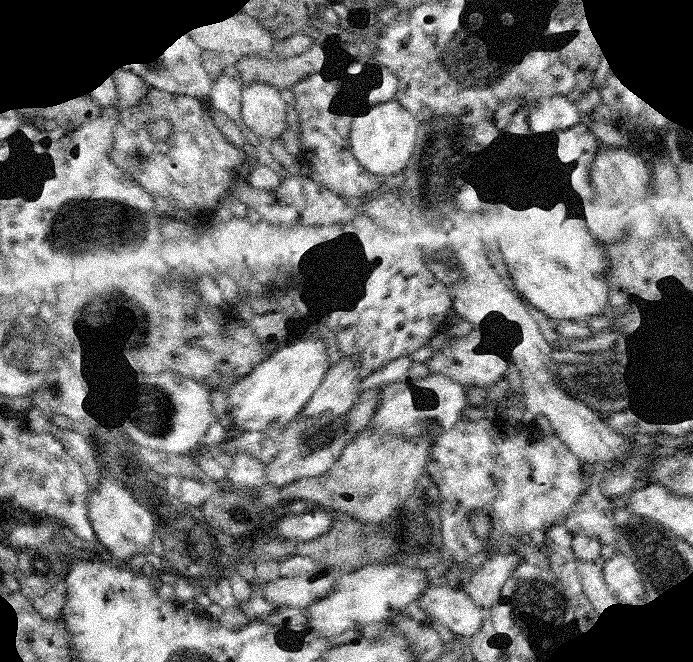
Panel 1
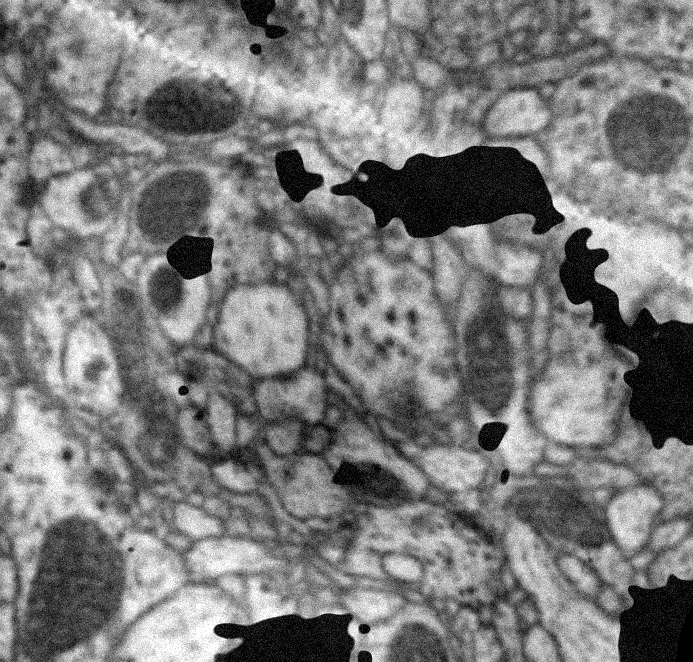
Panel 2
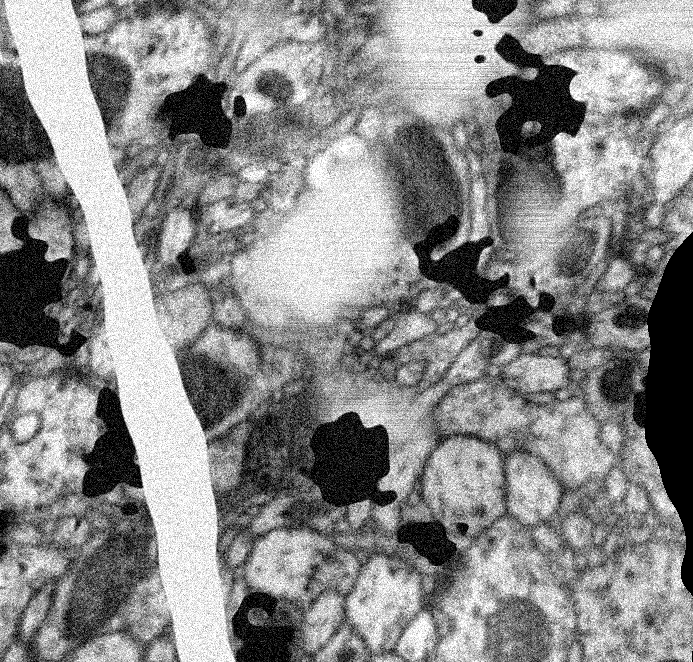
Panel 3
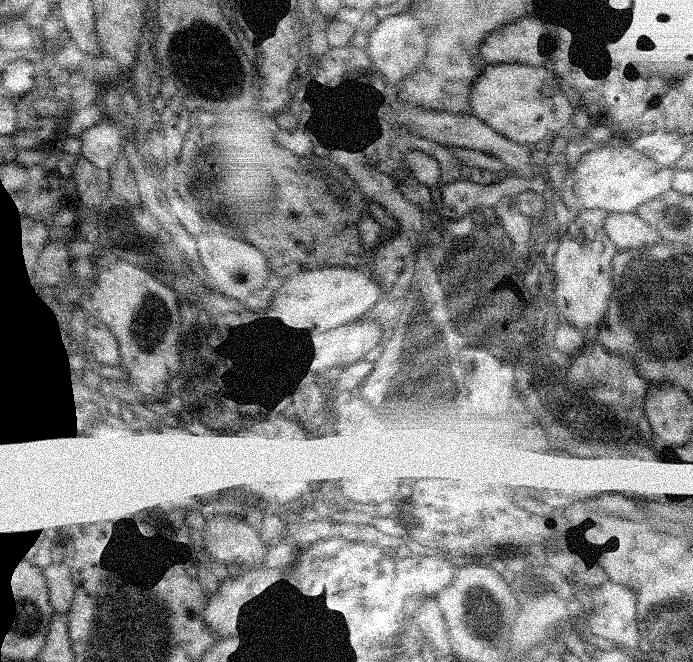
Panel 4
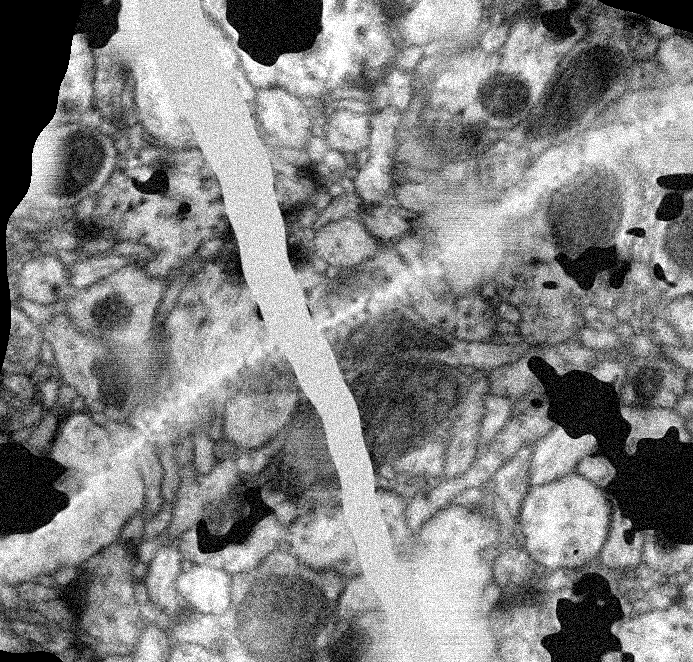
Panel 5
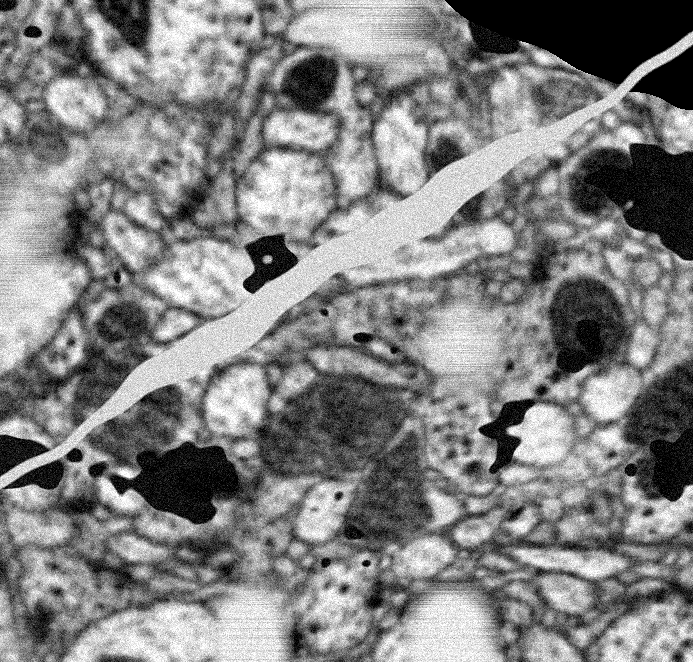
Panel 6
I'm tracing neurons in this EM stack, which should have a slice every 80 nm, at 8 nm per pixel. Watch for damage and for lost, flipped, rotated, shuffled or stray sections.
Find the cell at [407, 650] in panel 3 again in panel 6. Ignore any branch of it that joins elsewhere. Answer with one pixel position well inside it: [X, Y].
[140, 212]

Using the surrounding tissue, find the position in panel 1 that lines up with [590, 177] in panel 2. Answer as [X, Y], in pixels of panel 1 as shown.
[454, 112]

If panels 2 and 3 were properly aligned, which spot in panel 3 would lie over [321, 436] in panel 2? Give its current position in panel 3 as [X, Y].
[239, 340]

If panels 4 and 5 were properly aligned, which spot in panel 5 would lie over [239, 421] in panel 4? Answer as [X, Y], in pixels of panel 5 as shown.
[397, 164]

